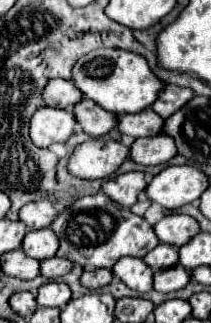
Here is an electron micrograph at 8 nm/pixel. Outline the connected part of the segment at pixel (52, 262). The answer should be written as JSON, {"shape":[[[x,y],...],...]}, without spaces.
{"shape":[[[51,257],[41,261],[41,275],[47,279],[57,279],[63,277],[65,273],[69,273],[73,269],[73,263],[67,261],[65,257]]]}

